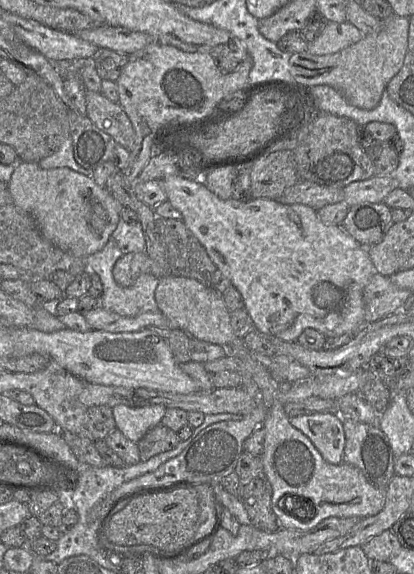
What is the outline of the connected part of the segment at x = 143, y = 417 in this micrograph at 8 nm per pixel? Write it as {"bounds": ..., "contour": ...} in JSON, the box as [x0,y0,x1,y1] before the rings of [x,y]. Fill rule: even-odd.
{"bounds":[112,404,166,443],"contour":[[[118,404],[112,408],[112,414],[115,419],[116,428],[125,437],[137,443],[150,429],[161,423],[166,409],[161,404],[144,407]]]}

